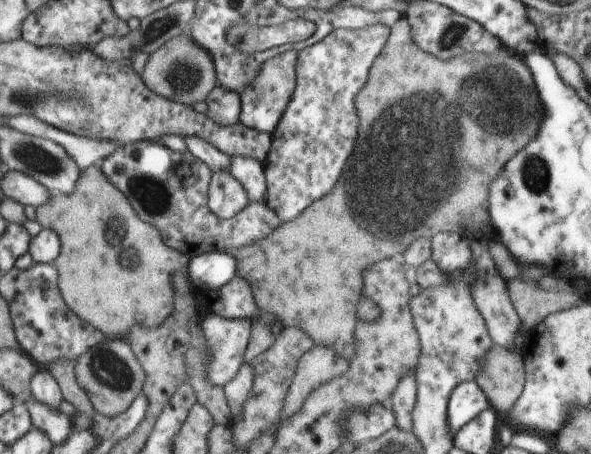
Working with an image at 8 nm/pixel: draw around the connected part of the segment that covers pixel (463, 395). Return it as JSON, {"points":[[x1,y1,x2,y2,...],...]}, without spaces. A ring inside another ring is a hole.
{"points":[[472,380,460,383,449,400,450,427,453,428,454,438,456,438,456,433,458,433,466,423,470,423,470,421,474,419,480,411,484,411,484,409,489,409,488,401,486,401,486,397,484,397,482,391,476,386,476,383]]}

